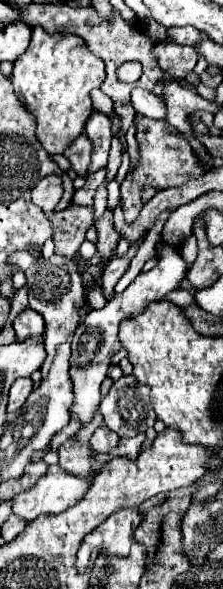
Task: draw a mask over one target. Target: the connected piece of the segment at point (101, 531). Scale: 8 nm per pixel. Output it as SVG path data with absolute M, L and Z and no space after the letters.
M123 508L121 512L111 514L99 528L85 536L77 552L77 570L85 572L91 552L107 552L107 562L113 556L129 556L129 546L133 542L135 528L143 522L143 516L137 508Z

